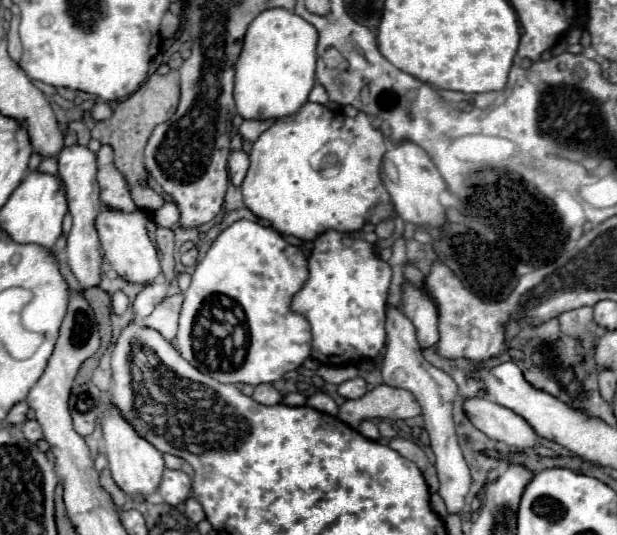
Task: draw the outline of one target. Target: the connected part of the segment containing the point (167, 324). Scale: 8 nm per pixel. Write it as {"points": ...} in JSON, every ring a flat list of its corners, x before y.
{"points":[[174,294,174,296,166,296,156,310,142,320,142,326,146,328,154,328,156,332,160,332,168,342,174,340,176,336,176,328,178,328,178,312,182,308,182,294]]}

